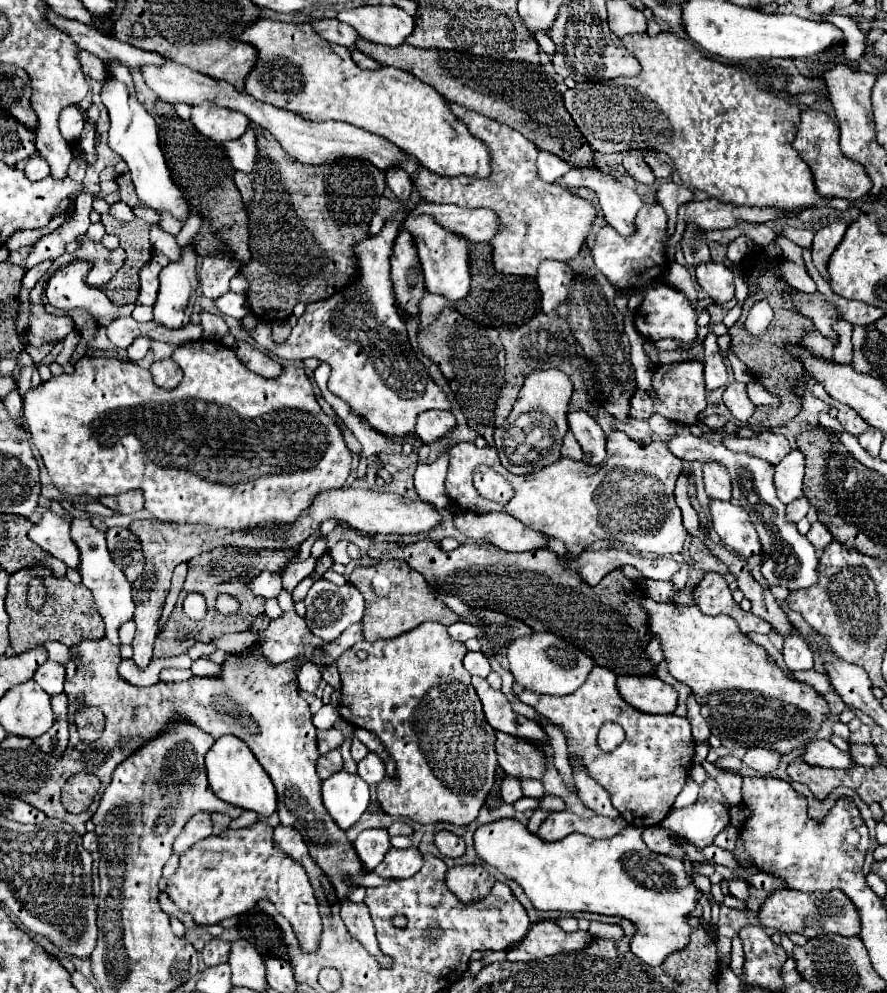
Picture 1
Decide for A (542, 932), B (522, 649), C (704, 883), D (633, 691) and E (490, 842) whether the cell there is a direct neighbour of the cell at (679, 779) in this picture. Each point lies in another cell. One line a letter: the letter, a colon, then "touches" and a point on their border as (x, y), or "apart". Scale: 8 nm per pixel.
A: apart
B: touches (560, 695)
C: apart
D: touches (636, 708)
E: touches (634, 826)

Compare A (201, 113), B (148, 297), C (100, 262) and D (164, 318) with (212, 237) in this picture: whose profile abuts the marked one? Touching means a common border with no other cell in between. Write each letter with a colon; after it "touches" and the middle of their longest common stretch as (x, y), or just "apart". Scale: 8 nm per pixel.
A: touches (203, 134)
B: apart
C: apart
D: touches (195, 247)

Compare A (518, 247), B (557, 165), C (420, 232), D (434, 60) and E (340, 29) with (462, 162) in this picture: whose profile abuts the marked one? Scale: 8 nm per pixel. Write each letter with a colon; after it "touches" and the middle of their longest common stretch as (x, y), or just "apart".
A: touches (475, 138)
B: apart
C: apart
D: touches (419, 80)
E: touches (327, 40)

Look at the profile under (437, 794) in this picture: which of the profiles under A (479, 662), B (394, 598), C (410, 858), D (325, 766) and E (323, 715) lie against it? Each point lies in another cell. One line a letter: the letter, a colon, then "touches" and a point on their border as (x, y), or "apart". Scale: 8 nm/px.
A: touches (464, 666)
B: touches (407, 631)
C: apart
D: apart
E: touches (337, 711)

